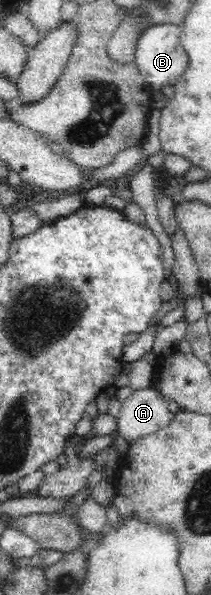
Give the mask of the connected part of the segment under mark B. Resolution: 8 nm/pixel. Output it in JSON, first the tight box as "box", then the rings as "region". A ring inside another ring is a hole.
{"box":[135,24,188,91],"region":[[[172,24],[152,25],[146,28],[140,36],[135,51],[135,63],[151,91],[160,90],[164,85],[174,86],[180,75],[186,70],[188,54],[186,54],[186,50],[181,44],[182,30],[182,27]]]}

